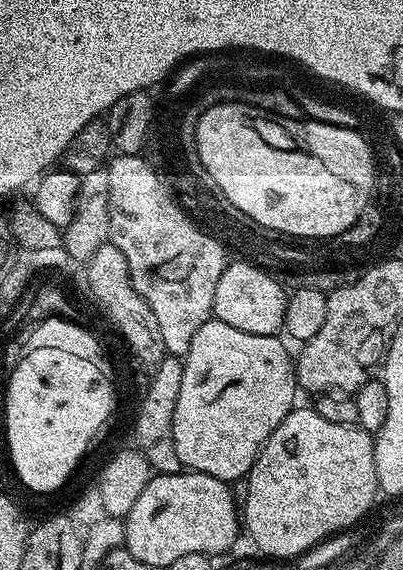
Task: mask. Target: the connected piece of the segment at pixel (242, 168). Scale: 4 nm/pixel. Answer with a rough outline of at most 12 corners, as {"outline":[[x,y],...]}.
{"outline":[[244,103],[200,116],[206,176],[256,224],[303,238],[350,190]]}

